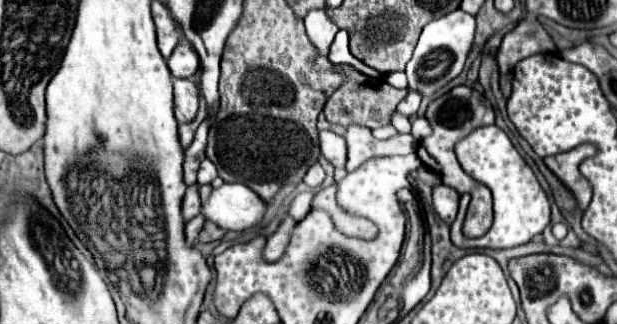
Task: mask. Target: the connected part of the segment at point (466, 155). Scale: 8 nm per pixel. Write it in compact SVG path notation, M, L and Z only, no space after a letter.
M483 126L477 128L477 132L471 132L467 138L463 138L457 148L457 158L461 168L477 182L485 184L493 192L493 208L495 208L495 220L491 230L475 240L469 240L461 234L465 210L469 206L471 196L463 194L460 197L459 209L455 222L451 224L451 242L459 248L492 248L503 249L511 246L519 246L529 242L535 234L541 234L543 228L549 224L549 200L545 200L545 192L541 184L537 182L533 170L527 162L523 162L523 156L515 150L511 140L507 140L507 134L499 130L497 126Z

